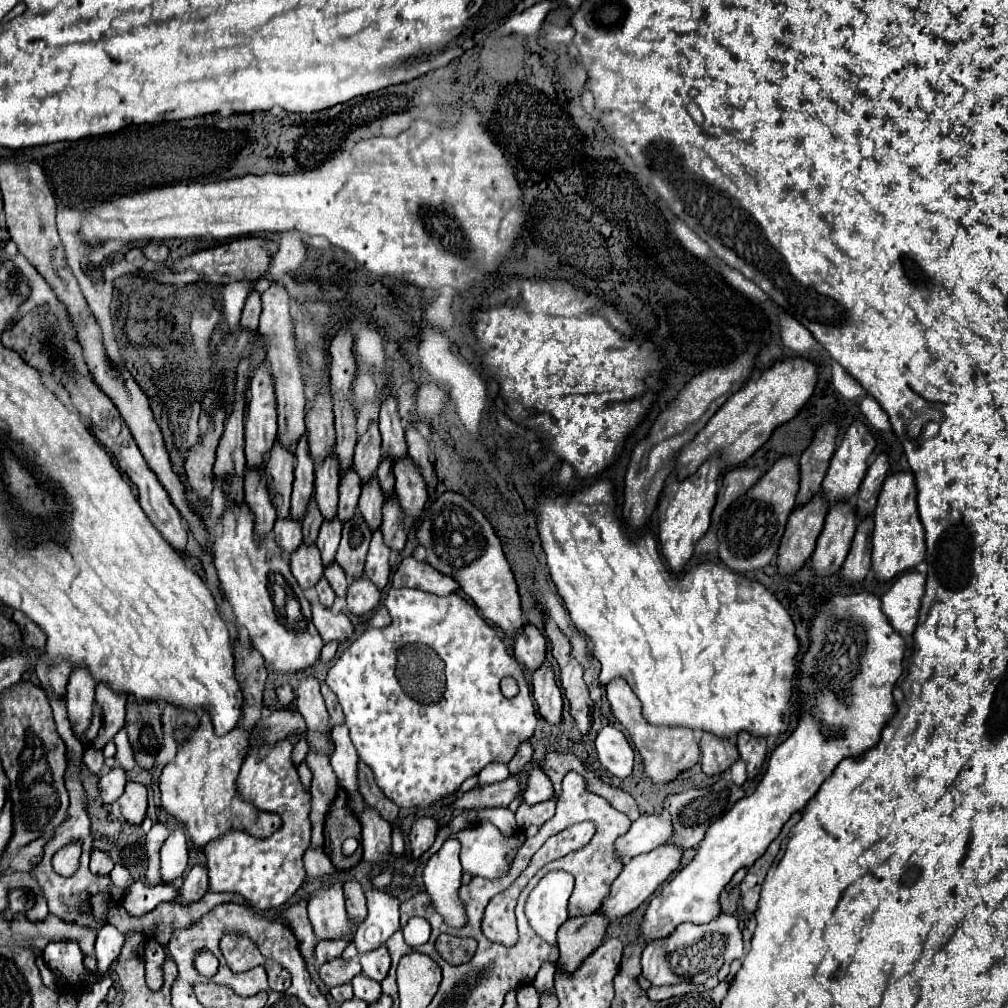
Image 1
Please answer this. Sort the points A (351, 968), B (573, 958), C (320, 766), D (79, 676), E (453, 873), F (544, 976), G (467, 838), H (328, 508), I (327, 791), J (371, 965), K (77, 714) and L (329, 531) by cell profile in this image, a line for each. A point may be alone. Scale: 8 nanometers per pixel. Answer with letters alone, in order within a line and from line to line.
A
B
C I
D K
E
F
G
H
J
L

